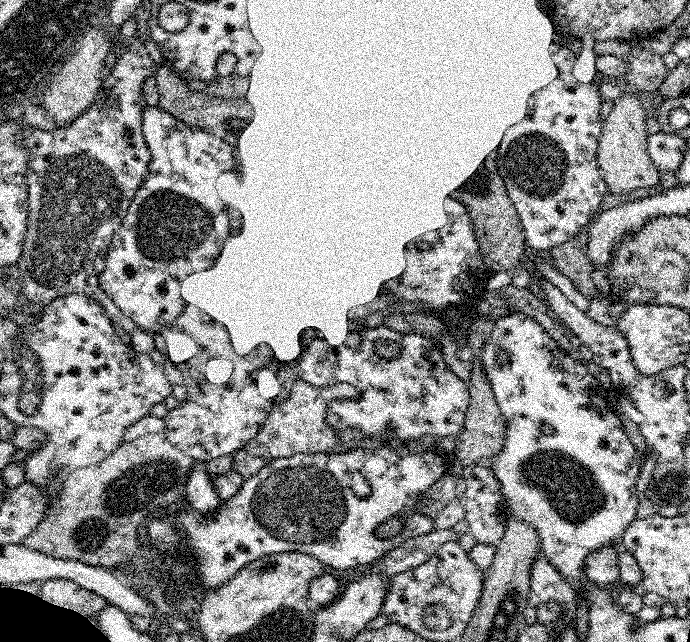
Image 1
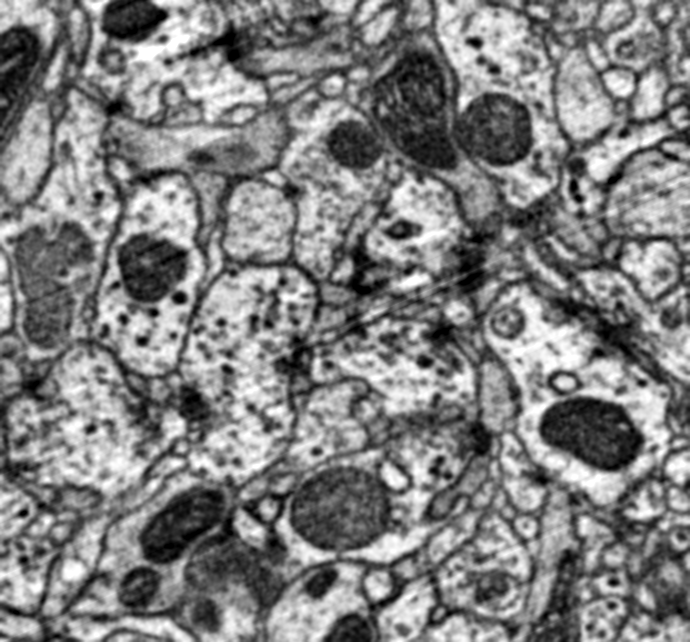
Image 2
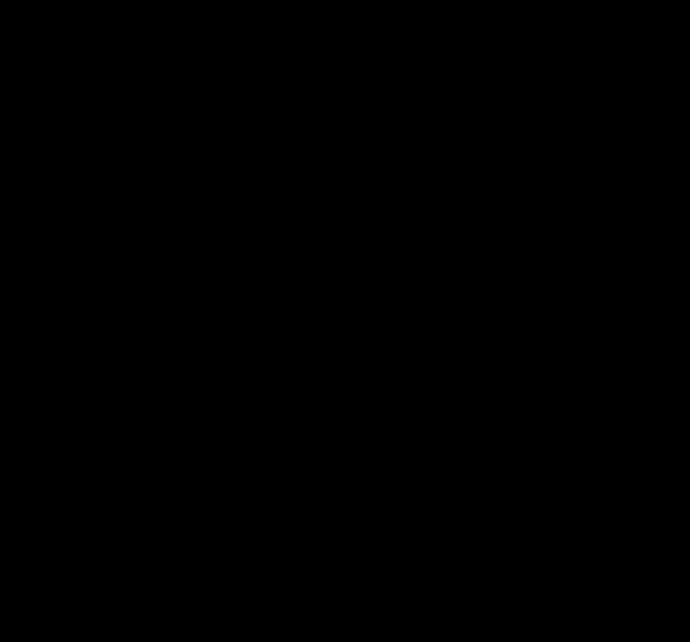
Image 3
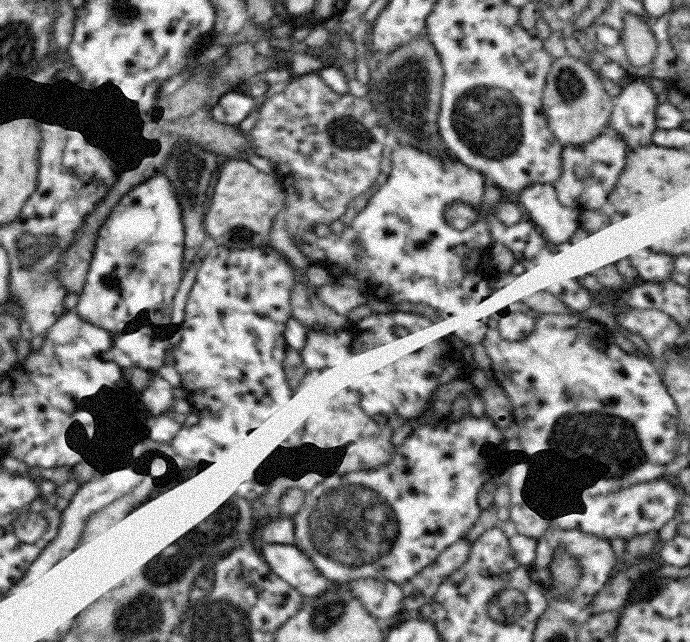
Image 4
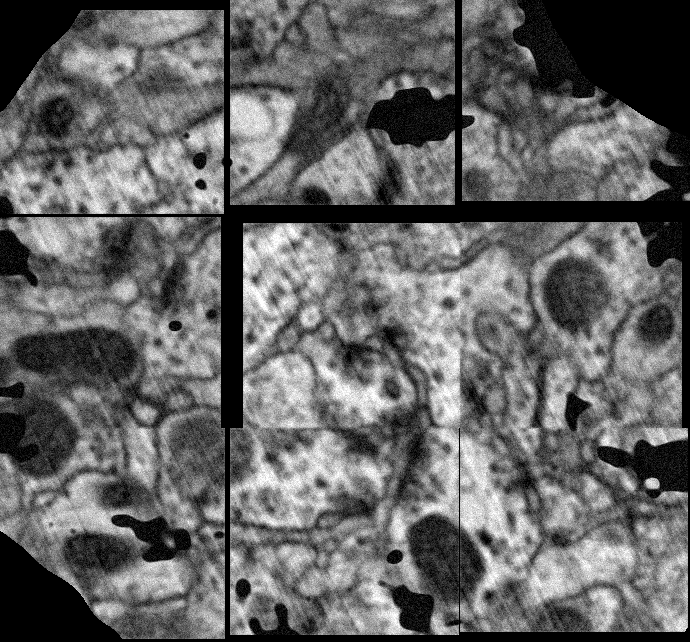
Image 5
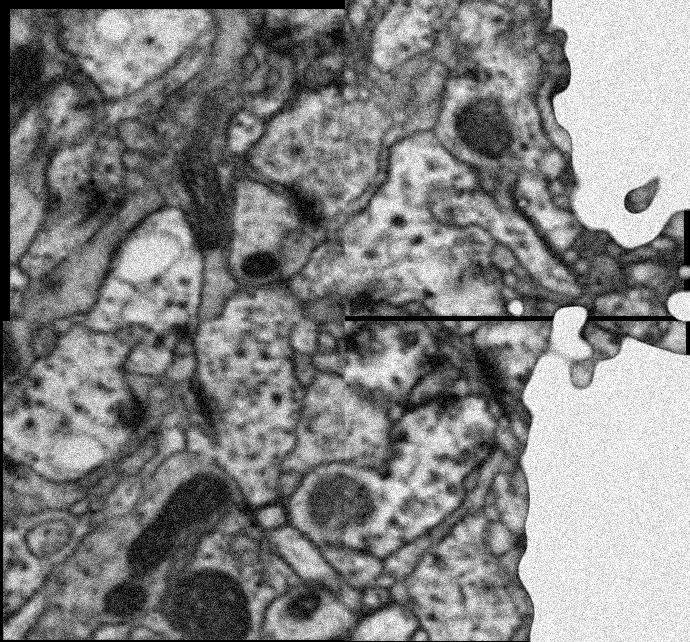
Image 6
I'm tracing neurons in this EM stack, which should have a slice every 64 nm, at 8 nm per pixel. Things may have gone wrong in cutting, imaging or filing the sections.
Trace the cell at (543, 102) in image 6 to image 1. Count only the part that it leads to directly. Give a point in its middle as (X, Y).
(624, 164)

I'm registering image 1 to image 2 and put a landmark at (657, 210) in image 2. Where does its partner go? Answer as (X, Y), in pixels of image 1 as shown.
(674, 280)

